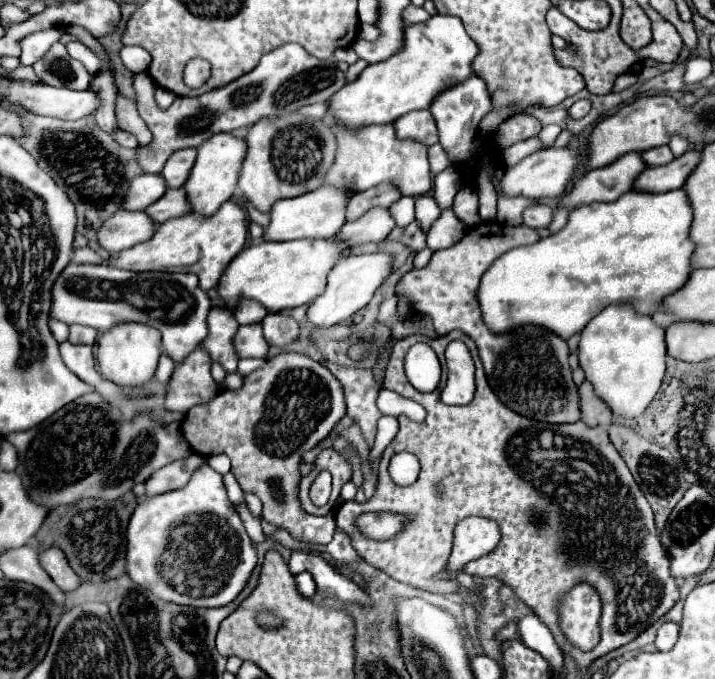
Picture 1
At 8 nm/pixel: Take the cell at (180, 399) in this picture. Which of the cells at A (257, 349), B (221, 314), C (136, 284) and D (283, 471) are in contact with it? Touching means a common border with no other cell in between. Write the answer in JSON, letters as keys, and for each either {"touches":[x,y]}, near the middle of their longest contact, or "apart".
{"A":"apart","B":{"touches":[208,353]},"C":{"touches":[187,355]},"D":{"touches":[202,402]}}

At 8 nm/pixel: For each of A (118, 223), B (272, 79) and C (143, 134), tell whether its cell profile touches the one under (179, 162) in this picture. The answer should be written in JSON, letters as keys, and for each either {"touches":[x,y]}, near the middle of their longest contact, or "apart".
{"A":"apart","B":{"touches":[174,152]},"C":"apart"}

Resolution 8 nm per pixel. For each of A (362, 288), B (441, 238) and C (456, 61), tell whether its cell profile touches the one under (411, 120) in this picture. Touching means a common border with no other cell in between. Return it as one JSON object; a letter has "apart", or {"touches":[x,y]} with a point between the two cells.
{"A":"apart","B":"apart","C":{"touches":[411,111]}}

